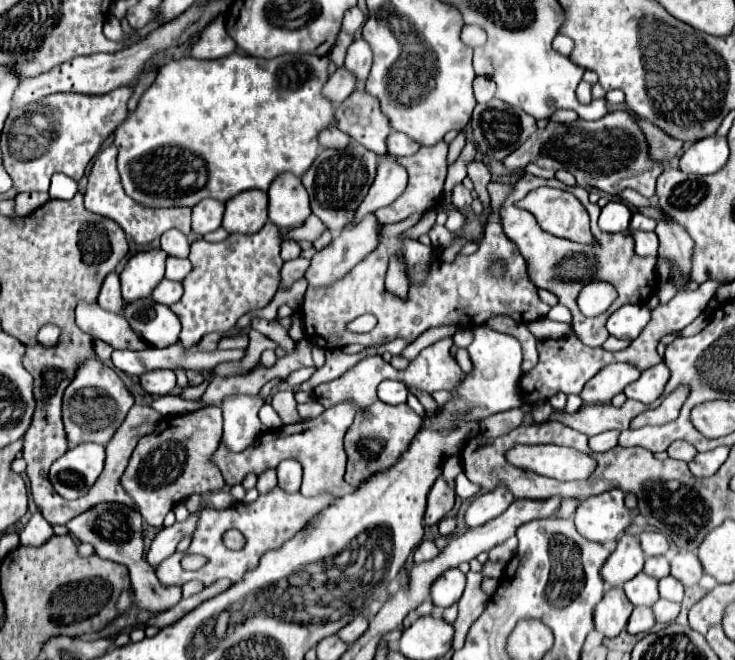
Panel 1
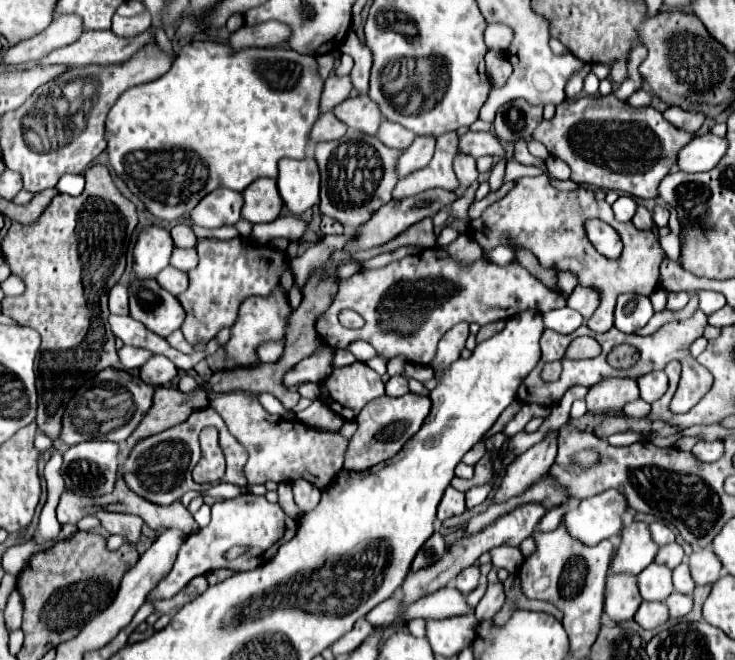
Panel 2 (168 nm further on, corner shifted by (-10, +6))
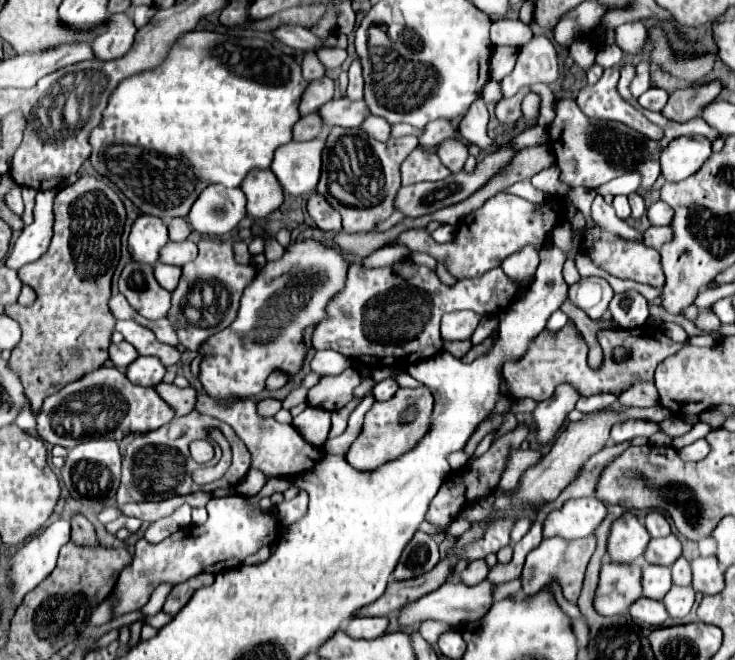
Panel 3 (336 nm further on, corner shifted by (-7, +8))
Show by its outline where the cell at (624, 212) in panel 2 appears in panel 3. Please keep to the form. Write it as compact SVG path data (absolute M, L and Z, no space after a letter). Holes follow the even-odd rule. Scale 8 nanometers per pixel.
M616 196L614 202L612 202L614 210L616 210L616 216L626 220L630 216L630 204L628 204L628 198L626 196Z

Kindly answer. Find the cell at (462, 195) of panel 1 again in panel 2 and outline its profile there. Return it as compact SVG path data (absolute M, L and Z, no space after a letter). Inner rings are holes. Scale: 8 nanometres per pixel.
M457 154L453 166L455 166L455 174L457 174L459 184L465 186L465 188L471 186L477 180L477 176L479 176L479 172L475 168L475 158L471 158L467 154Z

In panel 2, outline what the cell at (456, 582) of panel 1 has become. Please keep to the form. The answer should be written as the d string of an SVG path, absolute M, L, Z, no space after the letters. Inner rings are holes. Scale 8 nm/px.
M467 566L467 568L463 568L463 570L457 574L457 578L453 580L455 588L457 588L461 594L469 594L471 590L475 590L477 582L479 582L479 568L477 568L477 566Z

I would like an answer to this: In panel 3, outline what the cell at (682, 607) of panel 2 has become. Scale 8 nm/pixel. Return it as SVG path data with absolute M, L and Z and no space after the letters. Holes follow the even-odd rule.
M672 586L662 602L672 618L684 618L694 604L694 590L690 586Z

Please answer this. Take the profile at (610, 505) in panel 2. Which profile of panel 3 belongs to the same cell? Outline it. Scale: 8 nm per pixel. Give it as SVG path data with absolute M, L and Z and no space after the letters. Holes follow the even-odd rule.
M598 498L568 500L562 508L552 510L542 522L542 536L560 536L566 540L590 536L606 516L606 506Z

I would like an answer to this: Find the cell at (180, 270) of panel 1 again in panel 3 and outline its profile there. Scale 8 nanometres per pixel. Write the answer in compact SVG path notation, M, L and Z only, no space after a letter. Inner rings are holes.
M184 240L184 242L168 242L162 250L160 250L160 262L164 264L174 264L174 266L184 266L188 262L192 262L196 258L196 244L192 240Z

